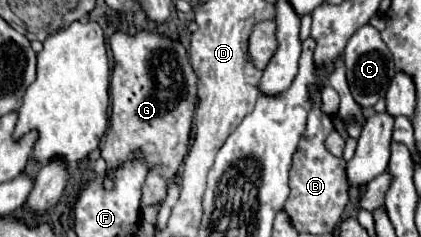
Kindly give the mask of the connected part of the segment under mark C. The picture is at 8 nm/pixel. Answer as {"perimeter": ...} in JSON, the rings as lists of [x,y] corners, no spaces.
{"perimeter":[[[370,24],[360,26],[348,40],[346,50],[344,50],[344,64],[346,64],[346,78],[348,78],[350,92],[364,110],[370,110],[380,100],[380,96],[386,94],[388,84],[392,76],[396,74],[394,60],[392,60],[388,46],[384,44],[380,32]]]}

